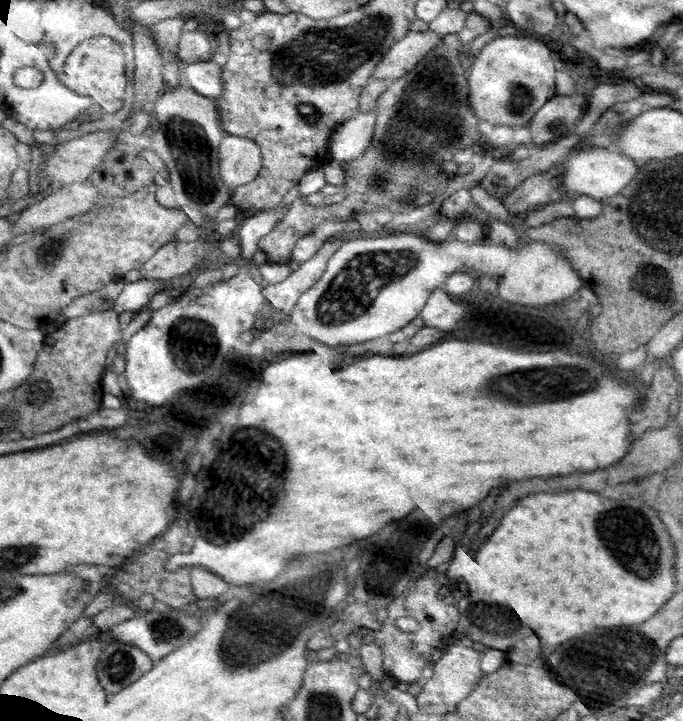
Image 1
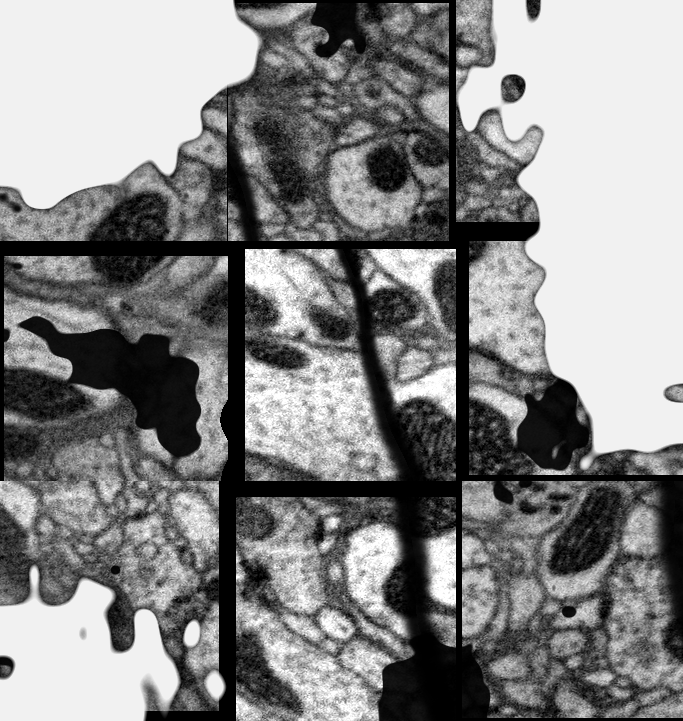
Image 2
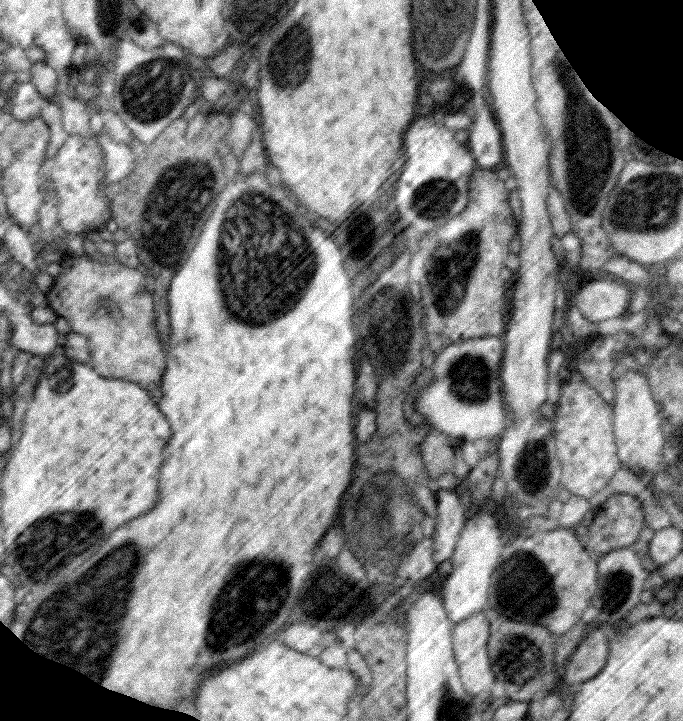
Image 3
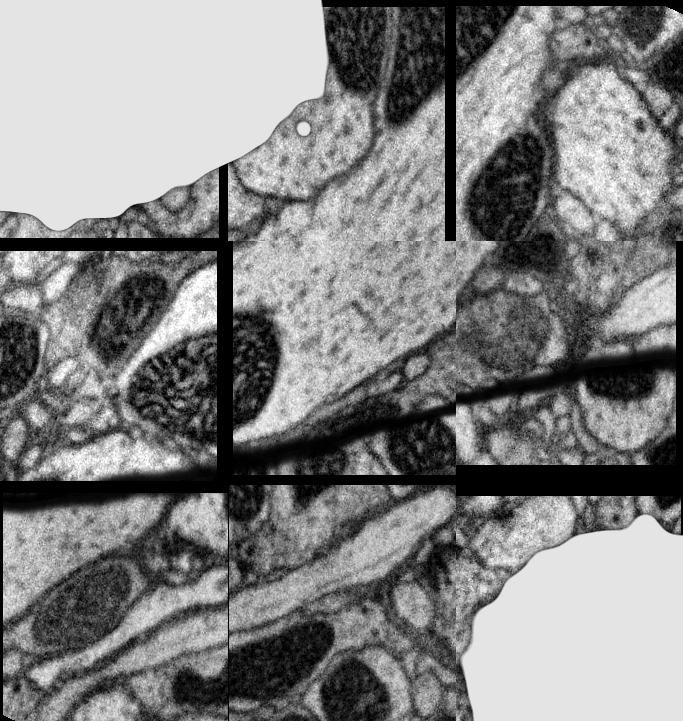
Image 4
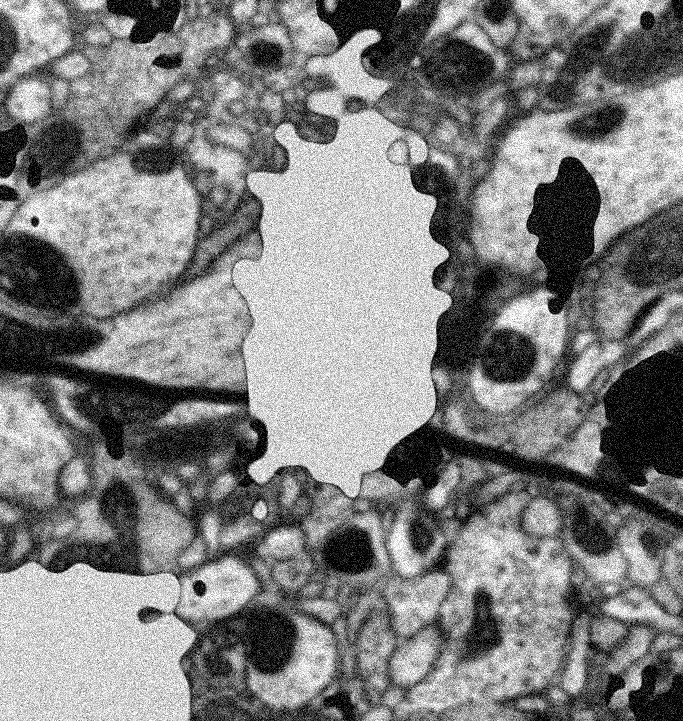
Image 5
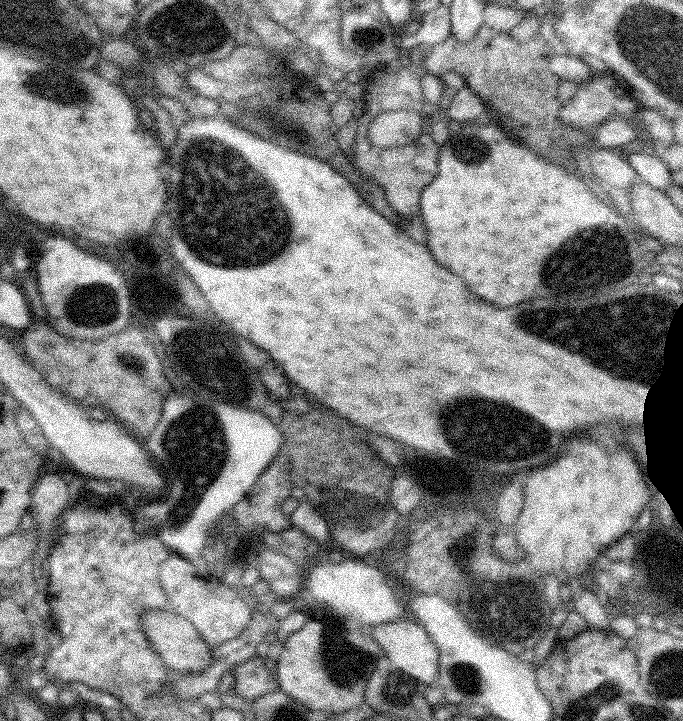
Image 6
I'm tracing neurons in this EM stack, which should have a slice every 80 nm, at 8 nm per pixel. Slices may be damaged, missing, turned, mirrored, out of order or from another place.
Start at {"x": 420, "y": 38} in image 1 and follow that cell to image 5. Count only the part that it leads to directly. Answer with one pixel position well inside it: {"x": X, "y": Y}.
{"x": 407, "y": 662}

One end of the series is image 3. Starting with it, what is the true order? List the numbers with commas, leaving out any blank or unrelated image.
3, 4, 6, 5, 2, 1

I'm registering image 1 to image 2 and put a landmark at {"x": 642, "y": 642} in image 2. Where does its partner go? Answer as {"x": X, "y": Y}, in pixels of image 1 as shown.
{"x": 255, "y": 54}

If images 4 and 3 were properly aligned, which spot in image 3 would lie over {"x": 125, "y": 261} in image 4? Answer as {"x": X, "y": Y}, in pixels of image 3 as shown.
{"x": 129, "y": 238}

